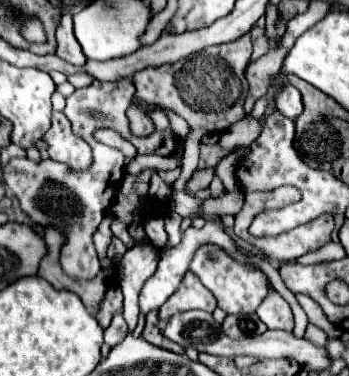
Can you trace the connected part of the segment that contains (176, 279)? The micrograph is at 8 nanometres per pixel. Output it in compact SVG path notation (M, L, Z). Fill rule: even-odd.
M206 222L206 226L204 226L202 230L188 228L188 230L182 234L182 242L180 242L176 248L168 250L168 252L162 256L162 260L160 260L160 264L158 264L158 270L144 282L144 288L142 288L142 292L139 294L139 308L142 312L150 312L150 310L154 310L154 308L160 308L160 306L178 290L178 286L180 286L180 282L182 282L182 276L184 276L186 270L188 270L188 264L190 264L190 260L192 260L194 250L196 250L198 246L202 246L202 244L218 244L218 246L226 248L228 254L230 254L234 260L238 260L238 262L242 262L242 264L250 264L248 258L244 258L244 256L236 250L232 238L230 238L230 236L224 232L224 228L222 228L222 222L220 222L220 224Z

